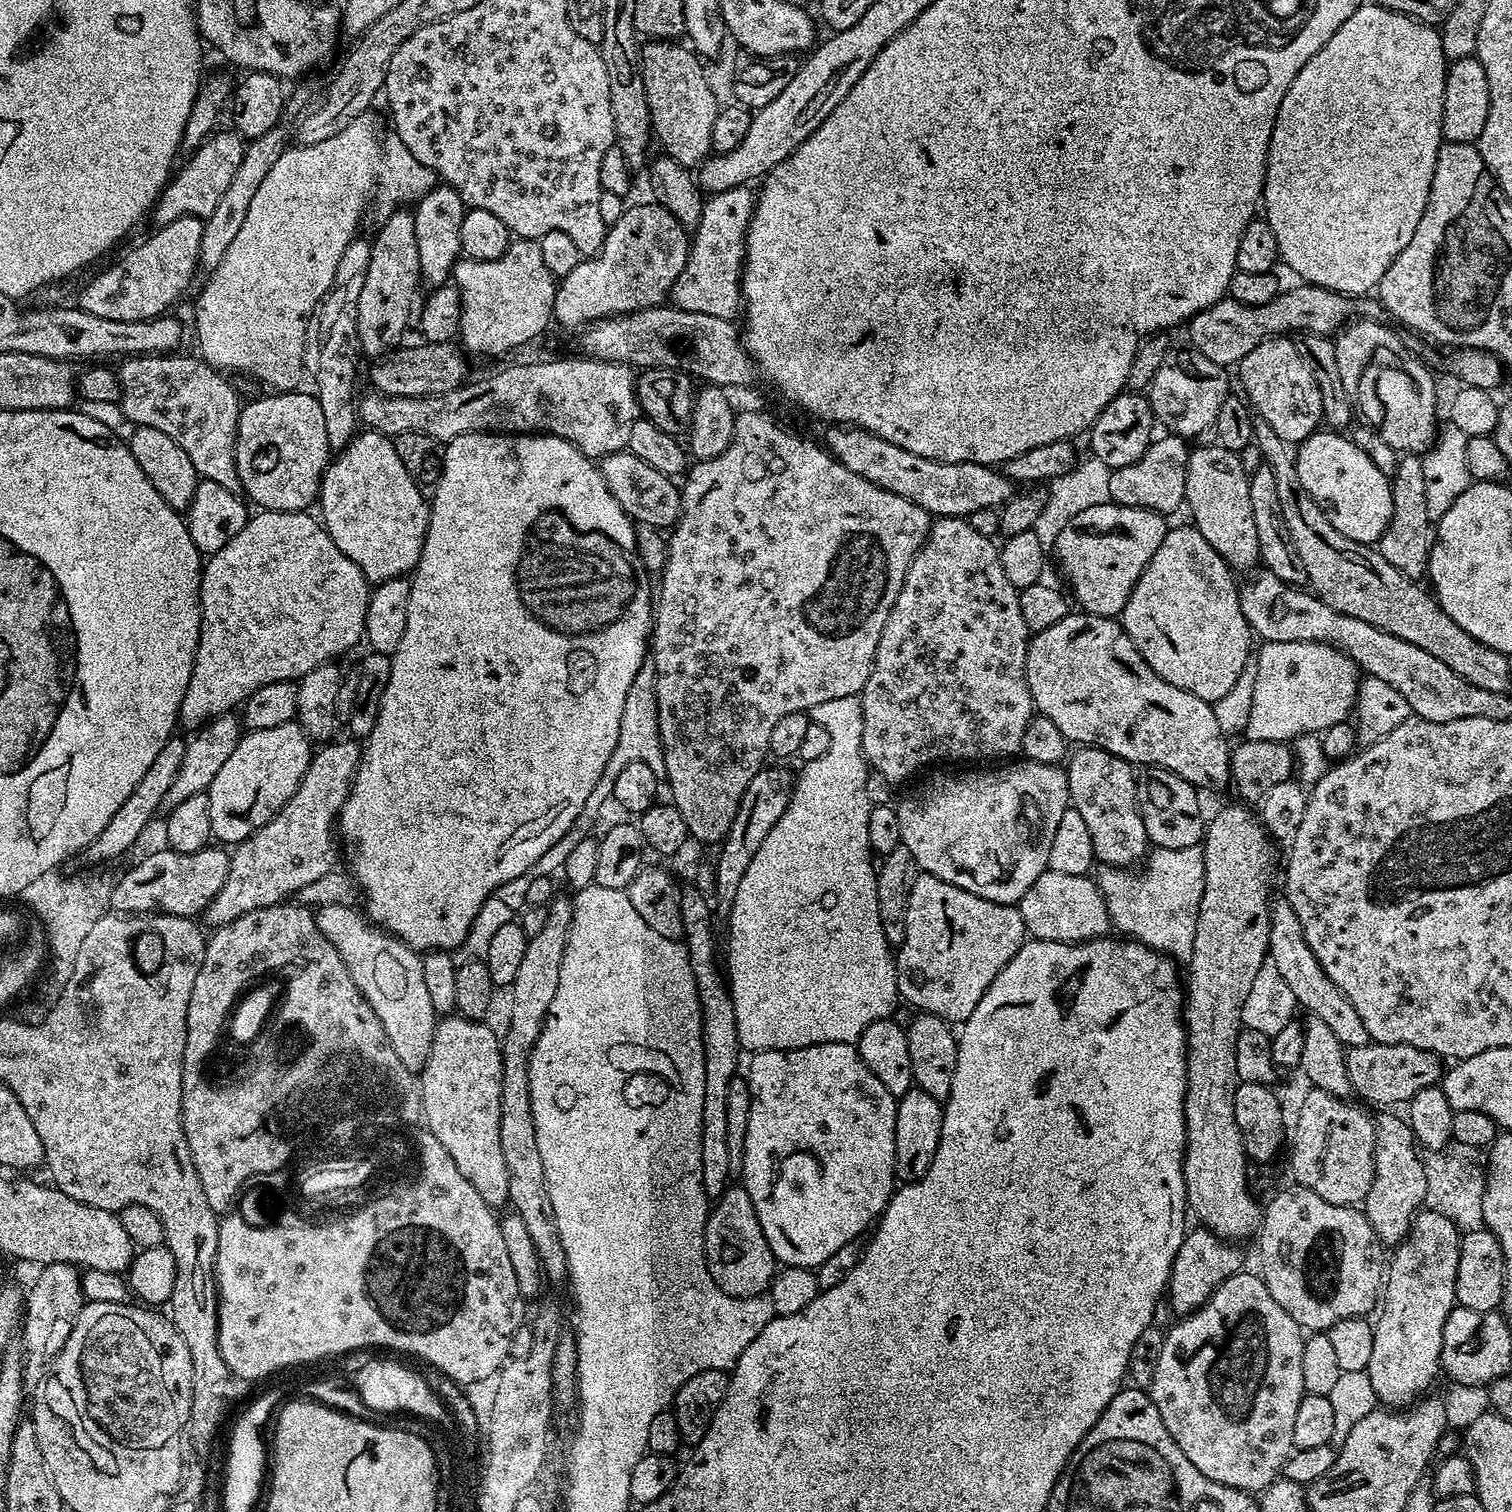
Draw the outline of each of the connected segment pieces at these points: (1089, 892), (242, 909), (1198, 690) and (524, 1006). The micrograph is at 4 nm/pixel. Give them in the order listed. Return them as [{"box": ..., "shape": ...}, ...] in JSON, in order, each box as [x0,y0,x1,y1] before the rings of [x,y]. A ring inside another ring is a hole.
[{"box":[1018,870,1110,944],"shape":[[[1051,870],[1044,872],[1038,882],[1022,894],[1018,907],[1025,933],[1034,940],[1075,944],[1103,937],[1107,933],[1104,931],[1110,928],[1107,904],[1091,875],[1058,874]]]},{"box":[203,739,361,926],"shape":[[[355,739],[325,743],[317,747],[312,754],[312,761],[298,786],[298,790],[286,802],[286,806],[266,826],[262,826],[253,836],[248,836],[231,849],[228,861],[228,877],[222,882],[222,888],[204,909],[203,919],[208,919],[212,926],[229,924],[242,914],[250,914],[255,908],[265,908],[287,901],[298,894],[302,886],[322,878],[322,874],[333,871],[336,860],[336,844],[332,841],[334,825],[337,823],[340,808],[346,802],[348,791],[352,788],[352,779],[356,777],[356,767],[360,764],[361,745]]]},{"box":[1122,522,1254,702],"shape":[[[1185,522],[1181,528],[1172,526],[1169,527],[1166,538],[1162,538],[1162,546],[1158,546],[1158,550],[1154,550],[1150,562],[1142,570],[1142,574],[1138,578],[1138,582],[1134,586],[1122,613],[1124,633],[1132,639],[1138,654],[1142,654],[1142,658],[1150,666],[1153,674],[1160,676],[1166,682],[1170,682],[1170,686],[1178,686],[1182,690],[1209,702],[1226,698],[1226,694],[1230,694],[1230,690],[1234,690],[1234,682],[1238,682],[1238,674],[1242,674],[1242,666],[1246,666],[1246,658],[1250,655],[1251,648],[1248,647],[1251,646],[1252,640],[1254,641],[1254,633],[1242,614],[1240,588],[1238,587],[1238,580],[1236,584],[1235,578],[1237,579],[1233,569],[1229,568],[1228,563],[1218,554],[1218,550],[1214,550],[1214,546],[1210,546],[1210,542],[1206,542],[1206,538],[1202,538],[1202,534],[1196,527],[1188,522]]]},{"box":[498,895,573,1282],"shape":[[[557,895],[555,899],[553,899],[552,903],[547,905],[546,926],[542,926],[542,930],[538,930],[538,934],[528,937],[526,952],[523,955],[522,962],[519,963],[518,972],[514,974],[514,980],[510,987],[510,993],[512,993],[512,1017],[508,1020],[508,1029],[506,1029],[505,1032],[502,1032],[502,1086],[500,1087],[500,1125],[498,1126],[498,1142],[502,1142],[502,1158],[506,1161],[506,1178],[510,1182],[508,1204],[510,1205],[511,1211],[516,1212],[518,1216],[522,1218],[522,1222],[526,1225],[526,1230],[530,1233],[530,1238],[534,1241],[534,1250],[540,1259],[540,1271],[543,1279],[545,1281],[561,1280],[561,1282],[567,1281],[568,1279],[568,1263],[566,1262],[566,1250],[562,1250],[562,1238],[558,1238],[558,1222],[554,1222],[554,1206],[550,1202],[550,1190],[546,1186],[546,1170],[542,1166],[542,1157],[538,1155],[538,1140],[534,1134],[534,1118],[531,1116],[530,1110],[530,1074],[528,1063],[530,1062],[532,1047],[534,1047],[538,1042],[540,1032],[544,1028],[544,1019],[548,1017],[550,1002],[554,1002],[554,990],[558,990],[558,974],[562,970],[562,958],[564,957],[564,951],[566,950],[568,931],[572,925],[572,906],[573,901],[569,899],[569,897],[567,900],[566,897],[560,895]]]}]

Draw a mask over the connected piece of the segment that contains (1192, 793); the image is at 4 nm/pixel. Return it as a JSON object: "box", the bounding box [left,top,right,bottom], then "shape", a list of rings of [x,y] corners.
{"box":[1136,767,1206,850],"shape":[[[1153,767],[1145,772],[1148,773],[1141,775],[1136,785],[1136,797],[1149,841],[1156,848],[1170,850],[1199,845],[1204,838],[1206,816],[1200,813],[1201,793],[1196,785],[1163,768]]]}

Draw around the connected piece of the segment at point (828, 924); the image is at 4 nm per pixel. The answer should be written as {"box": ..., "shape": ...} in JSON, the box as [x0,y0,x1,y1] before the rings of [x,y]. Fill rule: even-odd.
{"box":[732,696,898,1053],"shape":[[[859,696],[834,698],[830,702],[818,702],[810,710],[813,721],[823,722],[830,733],[830,750],[822,754],[822,758],[814,758],[803,765],[800,776],[795,777],[792,786],[792,797],[788,808],[778,818],[774,830],[758,846],[758,854],[754,854],[754,862],[750,862],[746,874],[742,874],[742,882],[738,882],[738,894],[734,909],[736,929],[732,932],[732,948],[736,951],[736,988],[732,992],[732,1000],[736,1004],[736,1025],[741,1049],[749,1053],[768,1052],[772,1048],[805,1048],[811,1044],[855,1044],[862,1030],[879,1020],[889,1019],[893,1015],[898,993],[896,991],[896,966],[894,952],[882,930],[882,918],[878,910],[878,882],[876,881],[877,865],[872,865],[874,853],[870,846],[870,834],[866,831],[866,822],[870,822],[870,801],[868,801],[868,776],[870,769],[864,758],[862,746],[862,706]]]}

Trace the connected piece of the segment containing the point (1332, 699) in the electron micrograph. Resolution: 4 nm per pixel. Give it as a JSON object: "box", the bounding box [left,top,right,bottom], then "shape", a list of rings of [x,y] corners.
{"box":[1247,642,1358,742],"shape":[[[1264,642],[1259,646],[1258,678],[1254,678],[1254,698],[1250,705],[1247,739],[1292,742],[1295,736],[1304,736],[1307,732],[1319,734],[1349,719],[1358,695],[1358,669],[1349,656],[1331,644],[1318,642]]]}

